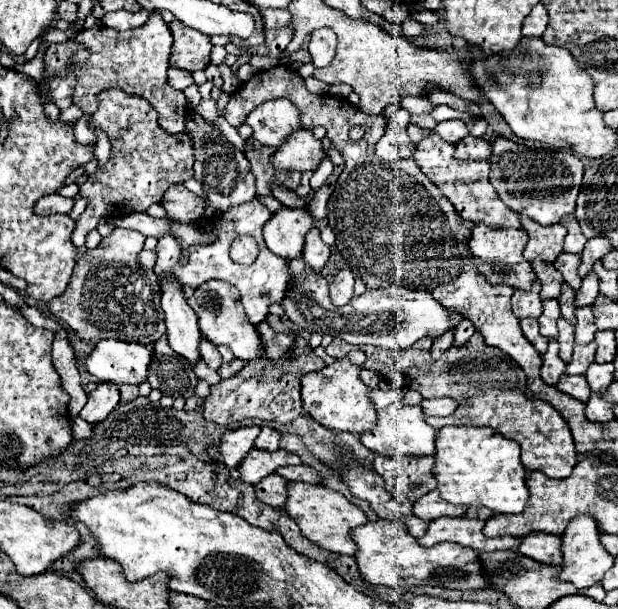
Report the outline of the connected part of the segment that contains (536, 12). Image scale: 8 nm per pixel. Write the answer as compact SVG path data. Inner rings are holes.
M538 3L530 15L524 19L524 25L522 25L522 33L526 37L542 37L544 29L548 25L548 11L542 3Z

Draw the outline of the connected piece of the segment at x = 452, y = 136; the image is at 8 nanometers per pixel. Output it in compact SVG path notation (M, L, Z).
M442 121L442 123L438 123L436 133L438 133L444 141L458 143L458 141L462 141L462 137L468 135L468 127L466 127L464 121Z

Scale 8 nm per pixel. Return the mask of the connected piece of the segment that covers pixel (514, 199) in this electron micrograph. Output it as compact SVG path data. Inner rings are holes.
M496 137L490 157L490 181L500 199L520 215L528 215L540 225L558 223L564 215L574 213L576 197L582 183L584 163L570 151L528 147L522 141Z

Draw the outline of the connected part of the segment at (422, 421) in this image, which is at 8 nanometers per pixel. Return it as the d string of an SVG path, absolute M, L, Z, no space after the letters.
M394 403L382 411L378 411L378 425L372 431L366 431L360 435L360 441L364 447L378 455L386 457L404 457L404 455L434 455L434 439L436 429L426 423L426 413L420 405L402 405Z

